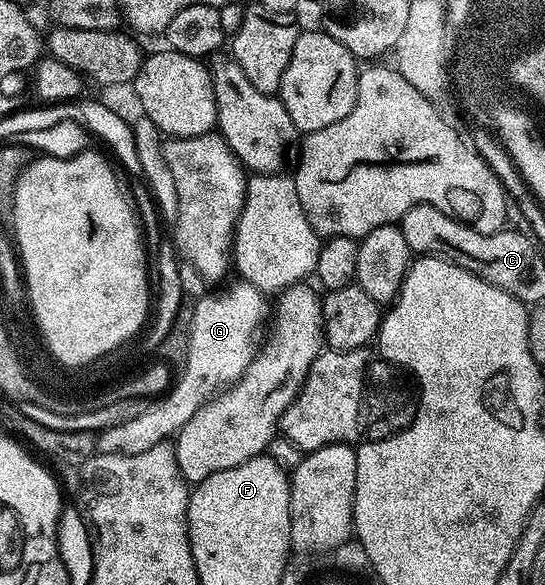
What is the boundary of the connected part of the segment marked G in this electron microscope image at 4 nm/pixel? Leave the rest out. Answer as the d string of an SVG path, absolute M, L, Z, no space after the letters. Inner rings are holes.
M248 284L233 287L227 294L219 294L211 298L198 297L194 308L194 320L189 332L189 351L187 352L186 367L179 371L179 377L172 383L171 389L164 396L158 397L146 410L141 410L137 415L126 417L124 422L112 426L97 434L97 449L102 454L138 454L147 452L155 444L172 439L178 430L182 430L199 412L199 408L205 405L214 394L222 388L235 382L241 377L250 359L255 353L253 346L253 333L261 322L261 298L262 291Z

